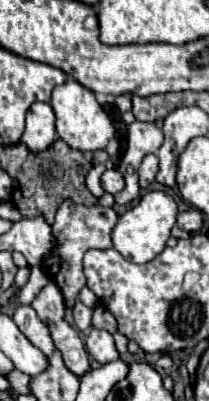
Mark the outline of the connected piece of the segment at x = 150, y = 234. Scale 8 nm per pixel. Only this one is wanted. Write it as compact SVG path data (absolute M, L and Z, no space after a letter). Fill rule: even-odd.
M149 191L141 197L141 201L135 207L127 209L119 217L119 221L111 233L113 247L127 261L133 261L133 263L153 261L165 249L165 243L171 237L171 227L175 225L175 217L177 217L177 205L175 205L173 197L163 191Z

